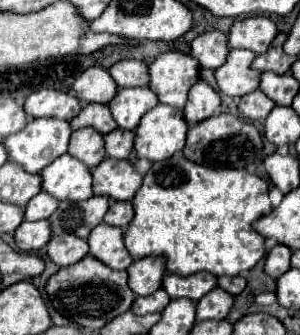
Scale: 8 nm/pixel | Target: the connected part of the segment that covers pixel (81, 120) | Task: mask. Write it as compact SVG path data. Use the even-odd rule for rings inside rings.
M84 105L82 111L70 121L72 129L82 129L82 127L94 127L98 129L100 133L110 133L114 131L116 127L110 127L110 125L116 125L112 115L110 115L110 107L108 105Z

